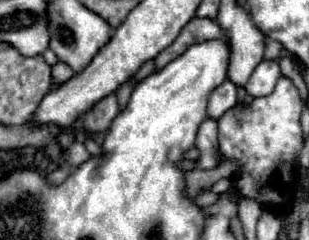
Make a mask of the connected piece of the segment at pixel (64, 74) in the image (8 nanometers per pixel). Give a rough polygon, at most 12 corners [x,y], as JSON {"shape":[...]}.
{"shape":[[64,62],[52,66],[54,84],[68,82],[74,70]]}

